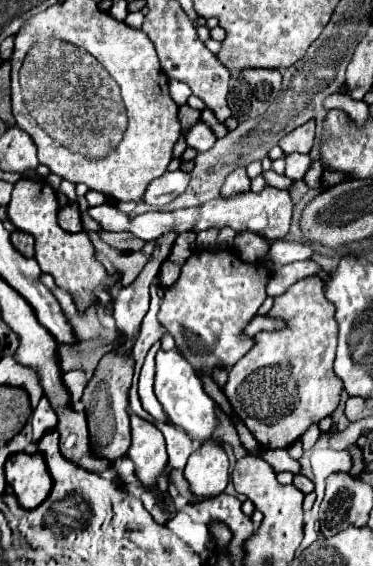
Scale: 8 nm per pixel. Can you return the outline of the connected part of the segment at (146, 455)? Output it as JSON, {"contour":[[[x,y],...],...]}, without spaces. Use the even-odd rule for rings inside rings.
{"contour":[[[130,412],[130,432],[132,446],[128,450],[128,458],[136,464],[136,476],[146,488],[156,486],[156,478],[168,464],[166,444],[162,432],[148,420]]]}

